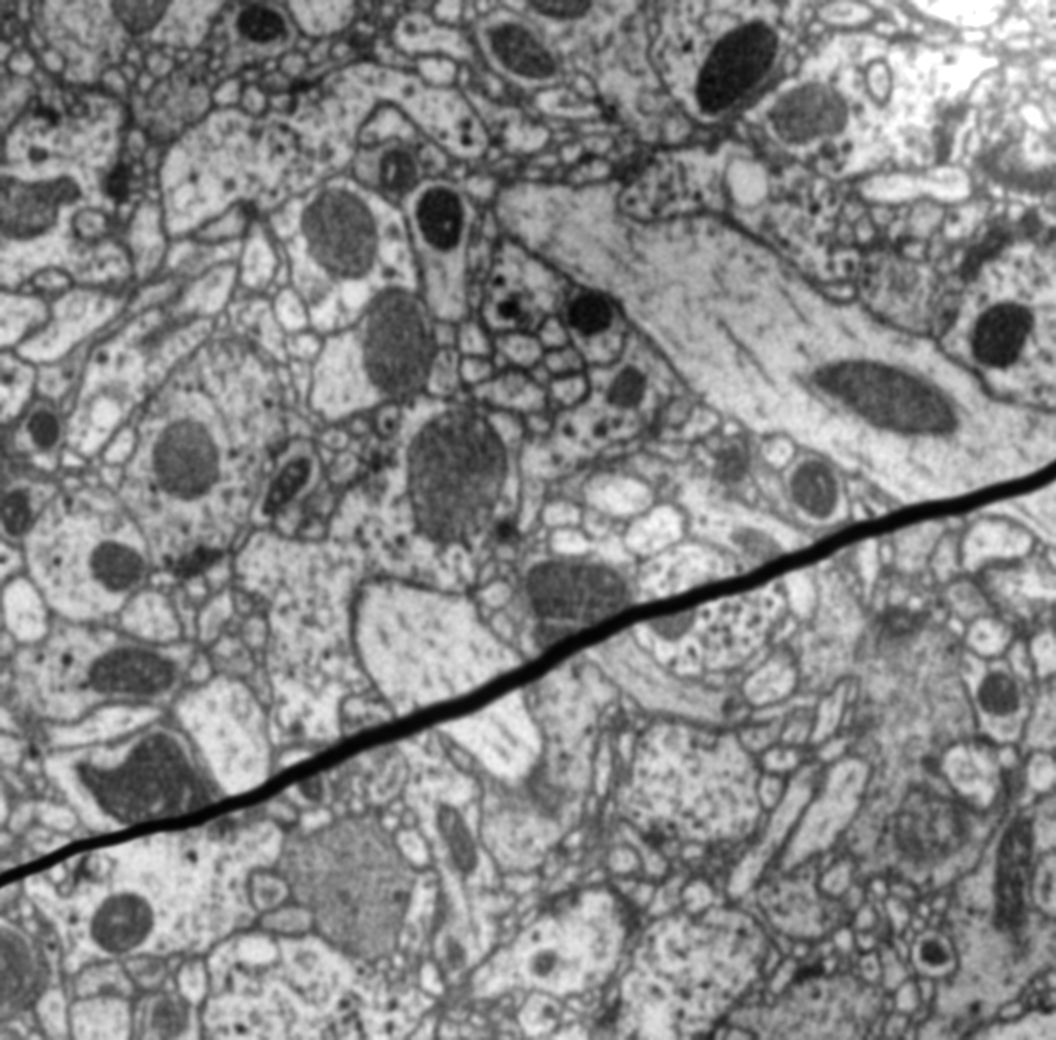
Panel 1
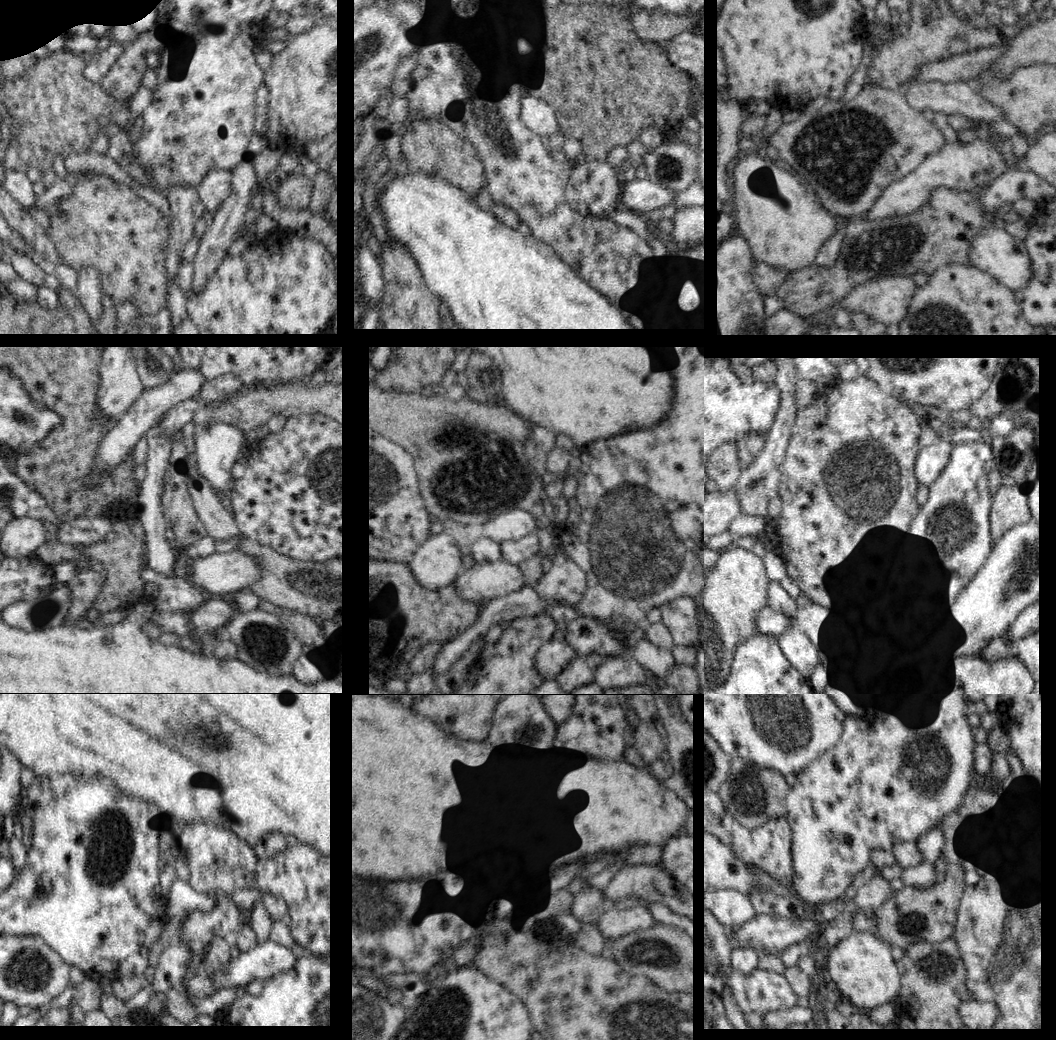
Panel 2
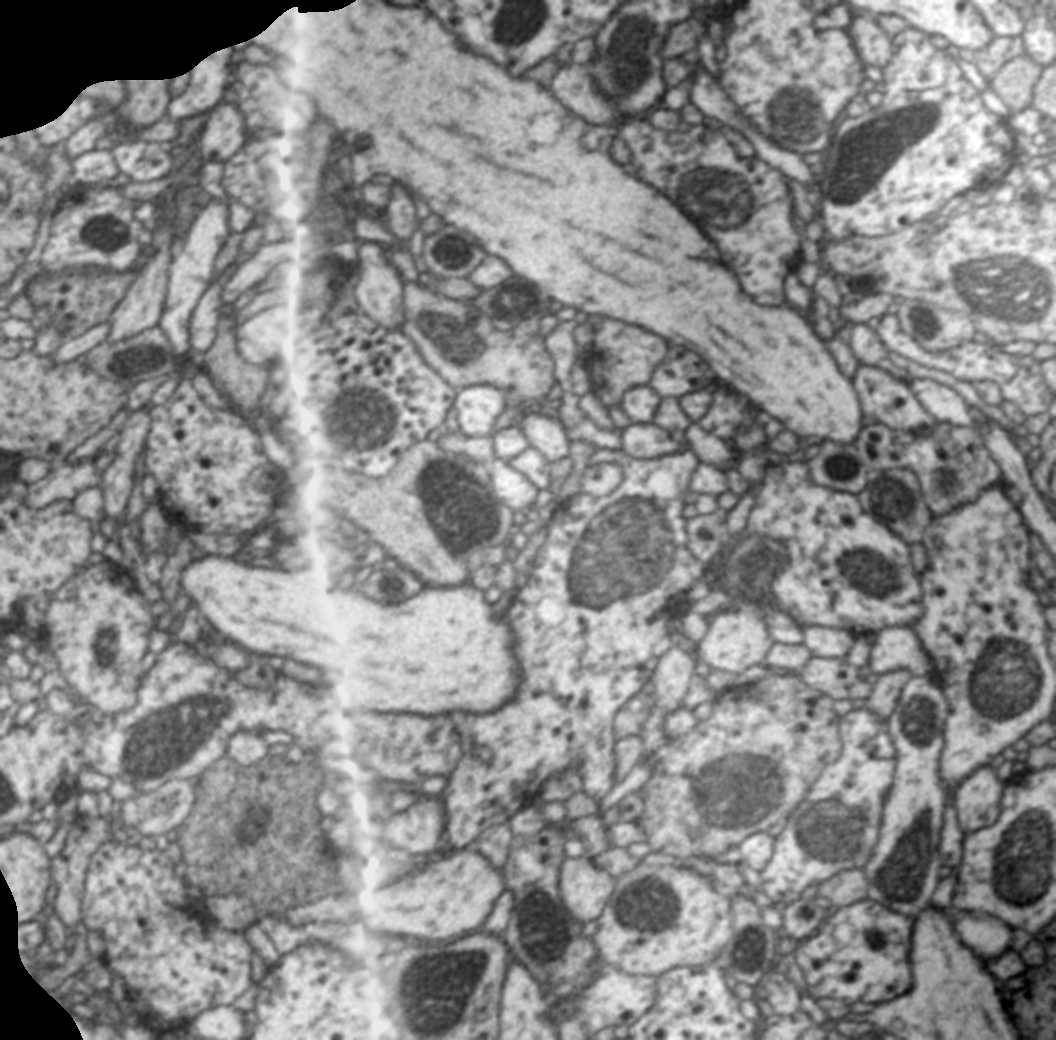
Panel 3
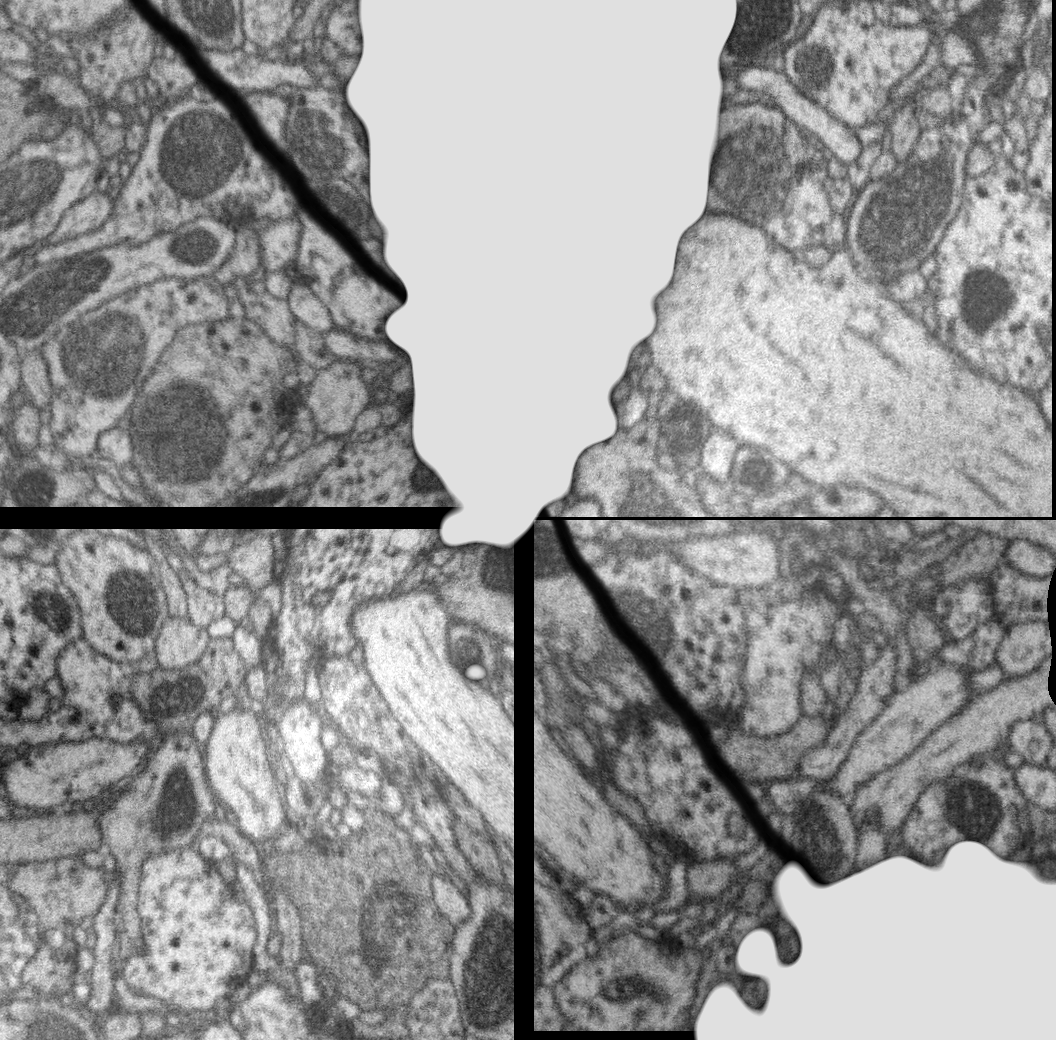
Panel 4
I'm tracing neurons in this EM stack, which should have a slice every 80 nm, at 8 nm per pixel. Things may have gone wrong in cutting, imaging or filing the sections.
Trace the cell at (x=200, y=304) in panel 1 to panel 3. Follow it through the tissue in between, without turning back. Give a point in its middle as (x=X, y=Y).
(x=885, y=693)

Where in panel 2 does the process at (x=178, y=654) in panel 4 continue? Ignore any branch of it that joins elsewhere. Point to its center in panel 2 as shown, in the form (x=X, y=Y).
(x=885, y=298)

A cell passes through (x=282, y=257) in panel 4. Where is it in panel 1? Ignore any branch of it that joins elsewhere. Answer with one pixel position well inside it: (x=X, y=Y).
(x=259, y=262)

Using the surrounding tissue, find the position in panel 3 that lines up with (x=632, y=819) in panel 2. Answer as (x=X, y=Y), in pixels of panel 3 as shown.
(x=822, y=390)

